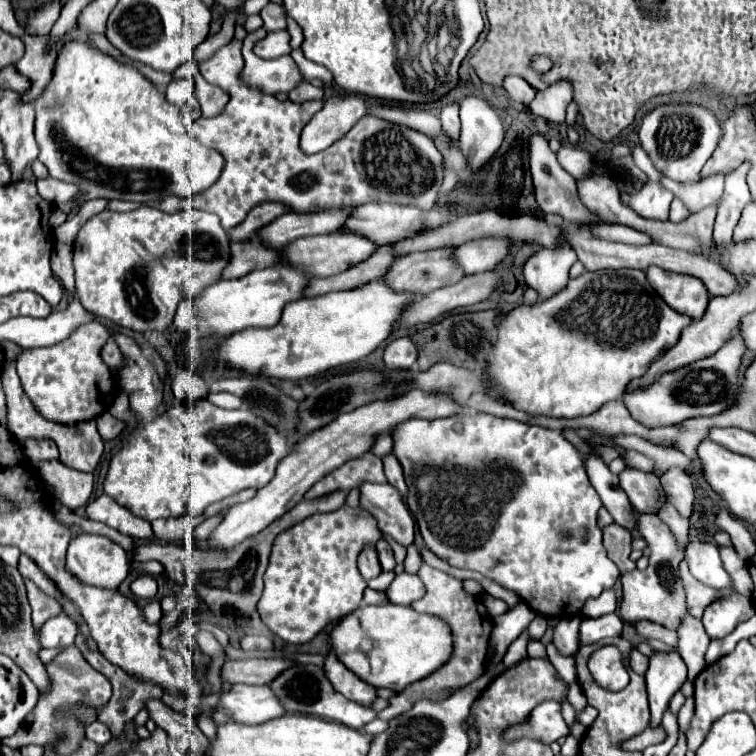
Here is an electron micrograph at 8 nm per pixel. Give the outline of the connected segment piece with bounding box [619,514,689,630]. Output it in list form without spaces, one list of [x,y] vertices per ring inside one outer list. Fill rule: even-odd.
[[[641,514],[639,520],[649,520],[649,538],[651,538],[651,556],[647,570],[633,570],[621,576],[623,582],[623,600],[619,614],[625,622],[649,620],[661,624],[669,630],[677,630],[687,612],[685,588],[679,578],[679,564],[685,558],[685,548],[681,548],[671,532],[671,528],[659,520],[657,514]]]

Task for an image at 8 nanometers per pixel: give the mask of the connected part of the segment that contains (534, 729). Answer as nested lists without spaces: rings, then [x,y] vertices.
[[[543,702],[539,704],[531,718],[523,726],[515,726],[507,730],[505,738],[541,738],[541,742],[557,742],[569,736],[569,726],[561,716],[561,706],[557,702]]]

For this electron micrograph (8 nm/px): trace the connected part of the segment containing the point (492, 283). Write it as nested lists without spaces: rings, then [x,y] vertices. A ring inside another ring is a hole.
[[[481,272],[481,274],[465,276],[461,282],[447,286],[447,288],[439,288],[423,296],[421,300],[413,302],[405,310],[401,324],[403,328],[411,328],[423,322],[427,324],[453,308],[483,302],[501,286],[501,282],[503,280],[495,272]]]

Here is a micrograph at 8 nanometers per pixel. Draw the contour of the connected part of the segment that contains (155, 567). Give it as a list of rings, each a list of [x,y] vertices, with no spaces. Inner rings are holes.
[[[157,560],[155,562],[135,562],[135,564],[131,564],[131,568],[133,570],[139,570],[139,572],[147,572],[147,574],[153,574],[153,576],[159,576],[159,574],[163,574],[165,572],[165,568],[163,568],[163,564],[159,564]]]

